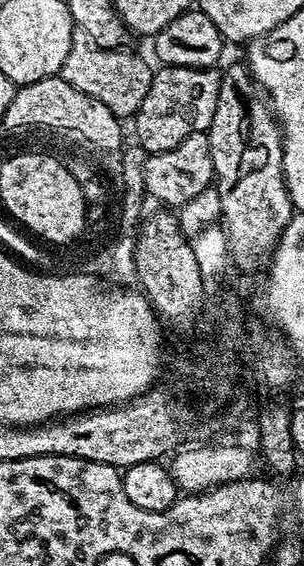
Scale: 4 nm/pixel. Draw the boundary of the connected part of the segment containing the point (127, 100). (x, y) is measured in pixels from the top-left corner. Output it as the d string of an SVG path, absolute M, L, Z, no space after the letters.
M75 30L74 43L68 49L68 57L64 57L60 74L68 85L80 89L80 93L88 93L88 97L96 97L96 101L108 105L114 115L132 117L140 109L144 97L148 97L154 71L140 56L122 50L102 47L87 31Z

